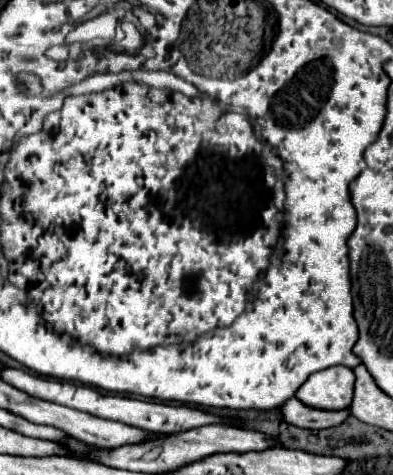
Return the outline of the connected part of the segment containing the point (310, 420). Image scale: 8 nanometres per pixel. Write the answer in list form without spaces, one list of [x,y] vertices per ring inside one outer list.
[[[297,398],[287,400],[283,406],[283,416],[289,424],[295,424],[299,428],[309,428],[309,430],[321,430],[321,428],[331,428],[343,424],[351,412],[345,410],[319,410],[305,406]]]

